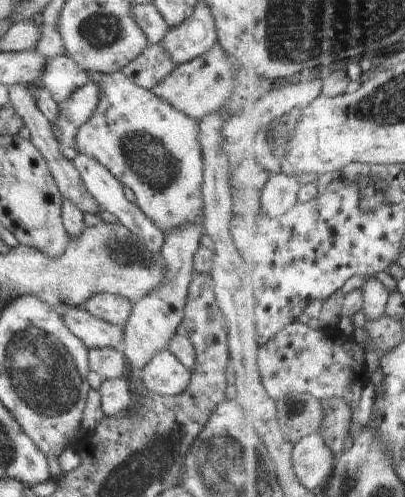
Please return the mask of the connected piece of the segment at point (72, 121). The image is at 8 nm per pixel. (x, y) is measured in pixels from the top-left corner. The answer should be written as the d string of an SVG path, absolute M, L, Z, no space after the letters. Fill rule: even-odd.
M88 84L75 91L68 100L59 103L59 117L53 123L53 135L59 143L59 151L72 161L79 155L75 133L95 112L99 103L99 85Z

